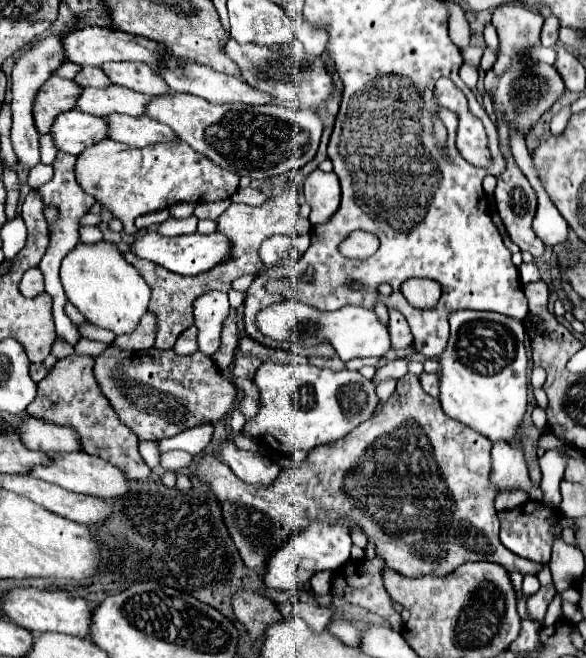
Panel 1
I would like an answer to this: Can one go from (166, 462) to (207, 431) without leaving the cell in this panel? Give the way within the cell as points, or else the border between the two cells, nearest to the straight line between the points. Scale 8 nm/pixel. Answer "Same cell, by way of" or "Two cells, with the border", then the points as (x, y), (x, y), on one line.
Two cells, with the border (162, 453), (179, 449), (182, 451), (187, 451), (196, 459)

